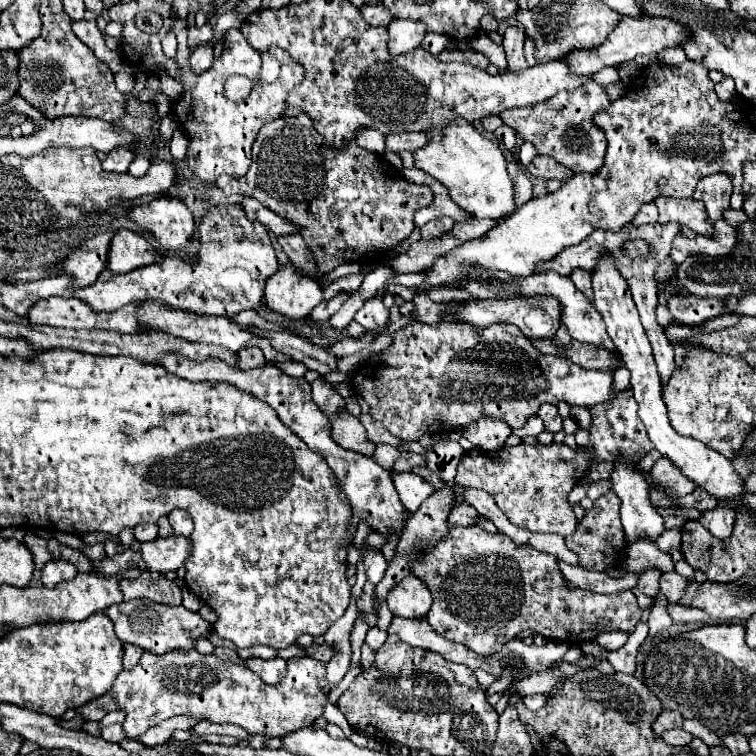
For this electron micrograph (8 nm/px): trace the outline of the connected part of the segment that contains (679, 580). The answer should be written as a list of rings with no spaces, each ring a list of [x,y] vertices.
[[[676,571],[672,573],[662,573],[660,577],[660,593],[670,601],[670,603],[678,603],[684,595],[684,587],[686,587],[686,579],[682,575],[678,575]]]

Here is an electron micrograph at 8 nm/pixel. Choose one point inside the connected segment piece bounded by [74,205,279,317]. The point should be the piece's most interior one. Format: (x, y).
(228, 274)

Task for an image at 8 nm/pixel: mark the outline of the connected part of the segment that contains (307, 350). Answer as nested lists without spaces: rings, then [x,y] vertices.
[[[252,329],[252,331],[258,335],[264,335],[264,337],[270,337],[270,343],[274,349],[290,355],[294,361],[304,363],[308,369],[314,369],[320,375],[326,375],[326,373],[332,373],[338,369],[336,357],[330,351],[326,351],[326,347],[312,345],[306,339],[286,333],[286,331],[282,331],[282,333],[264,331],[264,329]]]

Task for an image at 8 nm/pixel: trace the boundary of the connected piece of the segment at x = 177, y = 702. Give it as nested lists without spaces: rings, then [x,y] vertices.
[[[174,649],[164,655],[156,655],[150,651],[144,651],[138,665],[132,669],[124,669],[112,689],[104,693],[102,697],[96,697],[94,701],[88,701],[86,705],[78,707],[76,711],[88,721],[100,721],[108,711],[122,709],[126,713],[126,719],[122,723],[124,733],[128,739],[138,739],[148,729],[156,727],[160,721],[176,717],[176,715],[188,715],[196,717],[200,721],[210,723],[234,723],[244,727],[250,735],[268,735],[268,737],[282,737],[292,731],[298,731],[302,727],[312,727],[314,721],[324,713],[324,705],[328,695],[318,685],[320,679],[326,679],[326,663],[312,659],[312,657],[294,657],[288,659],[288,673],[278,685],[266,685],[254,671],[250,671],[246,665],[238,665],[232,661],[222,661],[216,655],[202,655],[196,649]]]

